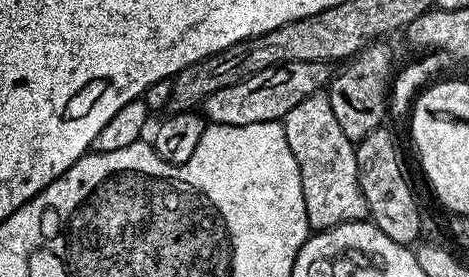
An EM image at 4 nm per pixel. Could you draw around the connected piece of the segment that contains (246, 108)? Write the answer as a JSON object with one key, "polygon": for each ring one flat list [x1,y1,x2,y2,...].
{"polygon":[[283,62,267,68,263,72,255,72,242,82,231,84,227,88,219,88,219,92,211,92,211,96,203,99,203,114,210,123,218,126,242,126,243,124,259,124,260,122,276,122,284,119,295,104,307,100,307,96,320,94,331,81,331,66,328,62]]}

